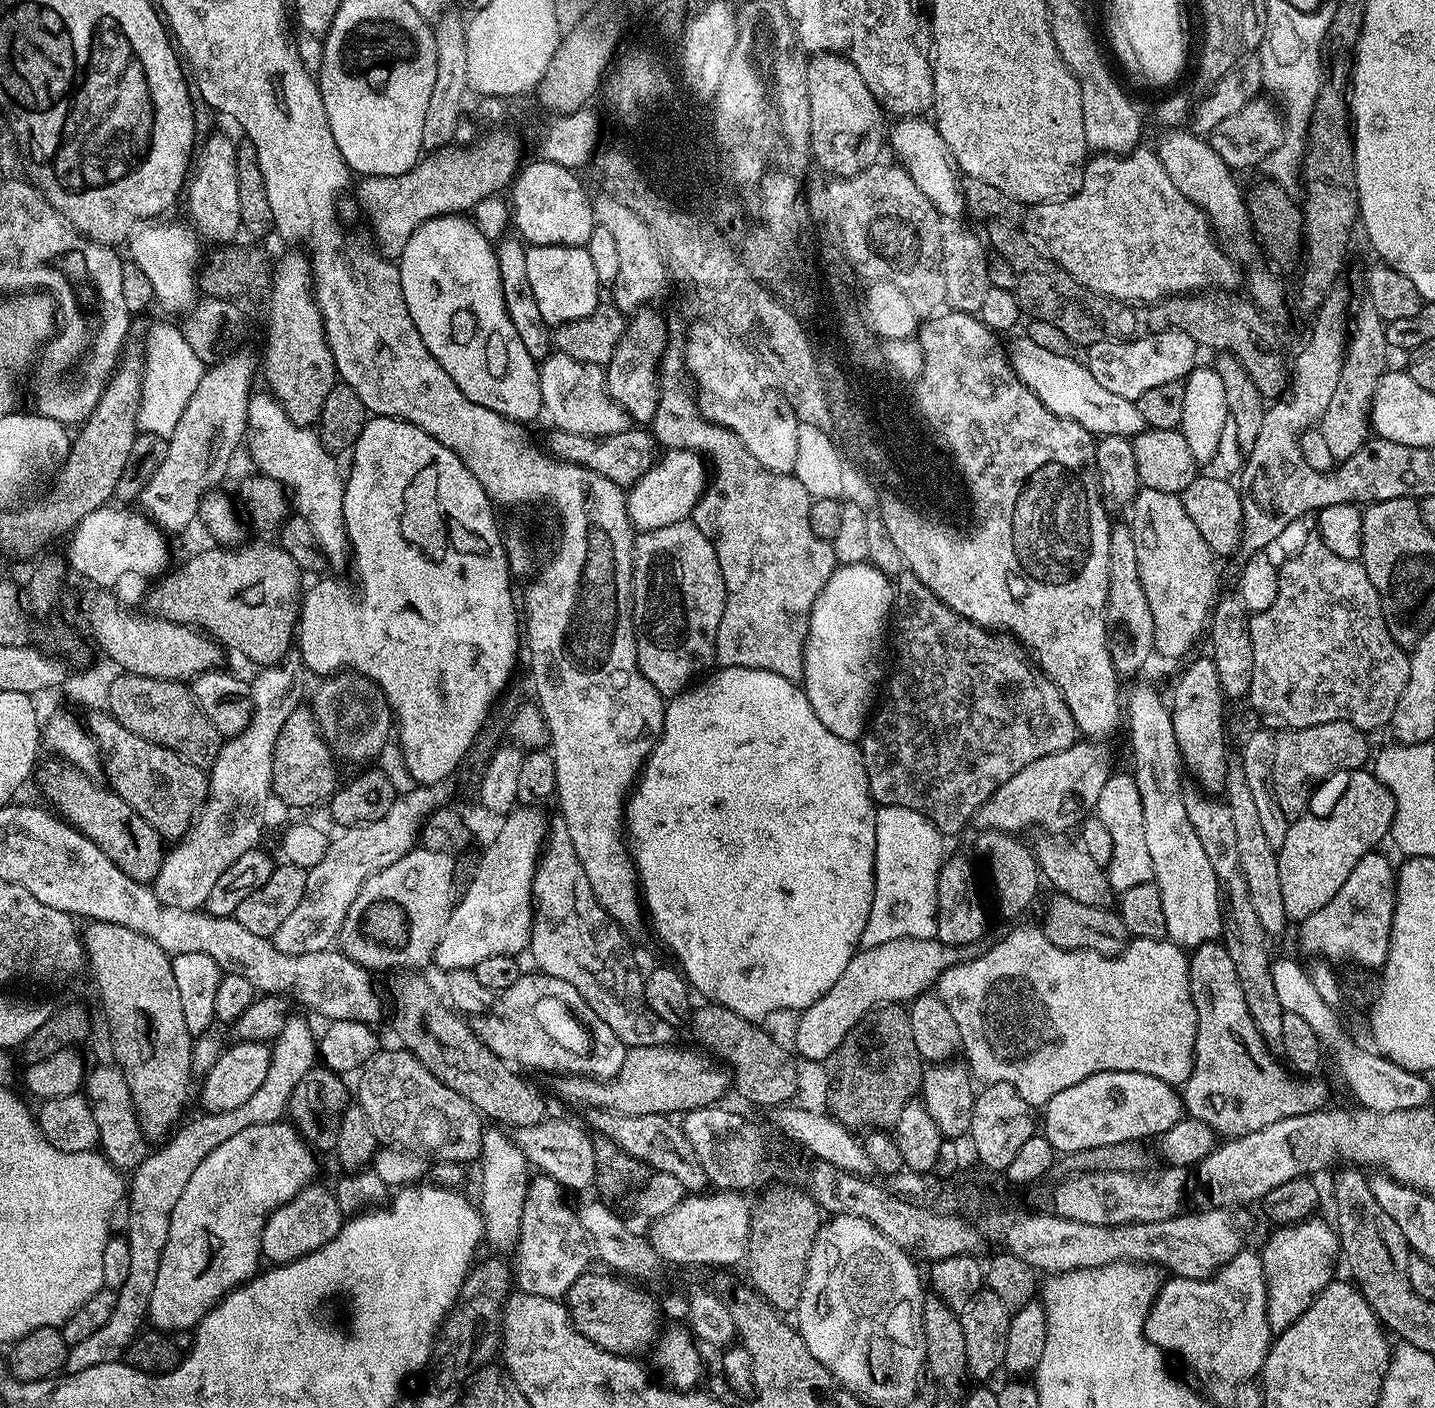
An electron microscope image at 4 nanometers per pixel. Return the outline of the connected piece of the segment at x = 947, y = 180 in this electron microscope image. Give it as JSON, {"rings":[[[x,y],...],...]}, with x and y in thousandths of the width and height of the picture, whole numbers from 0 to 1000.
{"rings":[[[631,82],[625,85],[624,89],[621,89],[617,99],[625,108],[626,116],[633,120],[634,126],[648,141],[648,143],[654,150],[656,154],[672,153],[673,146],[670,136],[670,123],[669,117],[666,116],[665,109],[659,104],[656,95],[654,93],[649,85],[639,82]]]}

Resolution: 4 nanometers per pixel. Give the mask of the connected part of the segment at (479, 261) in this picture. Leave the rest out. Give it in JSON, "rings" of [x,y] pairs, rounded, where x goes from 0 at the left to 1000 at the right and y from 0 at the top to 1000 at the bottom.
{"rings":[[[325,153],[304,153],[302,156],[298,156],[296,159],[291,161],[291,163],[289,163],[286,172],[283,172],[283,178],[280,178],[277,190],[280,200],[280,209],[283,212],[283,220],[286,220],[286,226],[289,226],[289,232],[291,232],[291,237],[294,237],[294,243],[297,243],[297,249],[300,249],[300,251],[305,257],[305,260],[308,260],[308,263],[311,263],[311,266],[314,266],[314,268],[316,268],[316,274],[319,274],[319,277],[322,277],[322,280],[325,280],[325,283],[328,283],[328,286],[330,286],[333,288],[339,288],[339,291],[344,291],[352,295],[353,298],[369,300],[368,298],[372,298],[374,295],[377,295],[379,287],[378,277],[376,276],[376,262],[374,256],[371,256],[369,251],[367,251],[367,246],[364,246],[364,243],[361,240],[361,234],[358,234],[358,229],[355,227],[355,223],[351,217],[350,197],[347,197],[347,183],[344,171],[337,168]]]}

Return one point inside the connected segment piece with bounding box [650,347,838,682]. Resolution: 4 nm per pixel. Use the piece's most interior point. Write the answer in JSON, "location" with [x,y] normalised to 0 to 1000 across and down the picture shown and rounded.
{"location":[539,401]}

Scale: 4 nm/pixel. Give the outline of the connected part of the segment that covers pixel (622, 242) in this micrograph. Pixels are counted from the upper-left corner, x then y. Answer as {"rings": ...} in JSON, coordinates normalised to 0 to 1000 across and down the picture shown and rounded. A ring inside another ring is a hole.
{"rings":[[[422,138],[416,138],[413,141],[413,151],[415,153],[416,160],[425,163],[425,167],[428,169],[428,178],[431,178],[429,200],[425,205],[426,215],[436,223],[443,223],[462,209],[463,204],[467,202],[466,192],[459,182],[459,177],[456,175],[453,164],[446,156],[445,151]]]}

